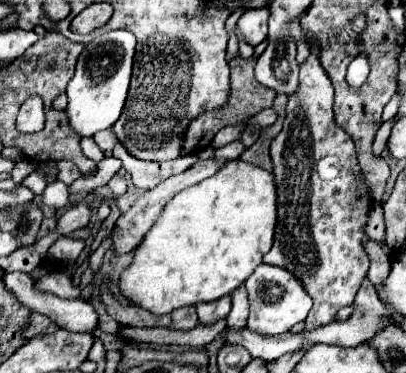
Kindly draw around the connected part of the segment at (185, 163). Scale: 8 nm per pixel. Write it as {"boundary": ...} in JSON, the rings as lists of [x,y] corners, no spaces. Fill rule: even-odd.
{"boundary":[[[121,142],[113,148],[113,156],[123,162],[123,168],[131,174],[133,184],[143,190],[155,188],[157,184],[161,184],[169,176],[183,172],[185,168],[193,166],[199,160],[197,154],[185,154],[185,156],[179,156],[171,162],[143,162],[143,160],[133,158]]]}

